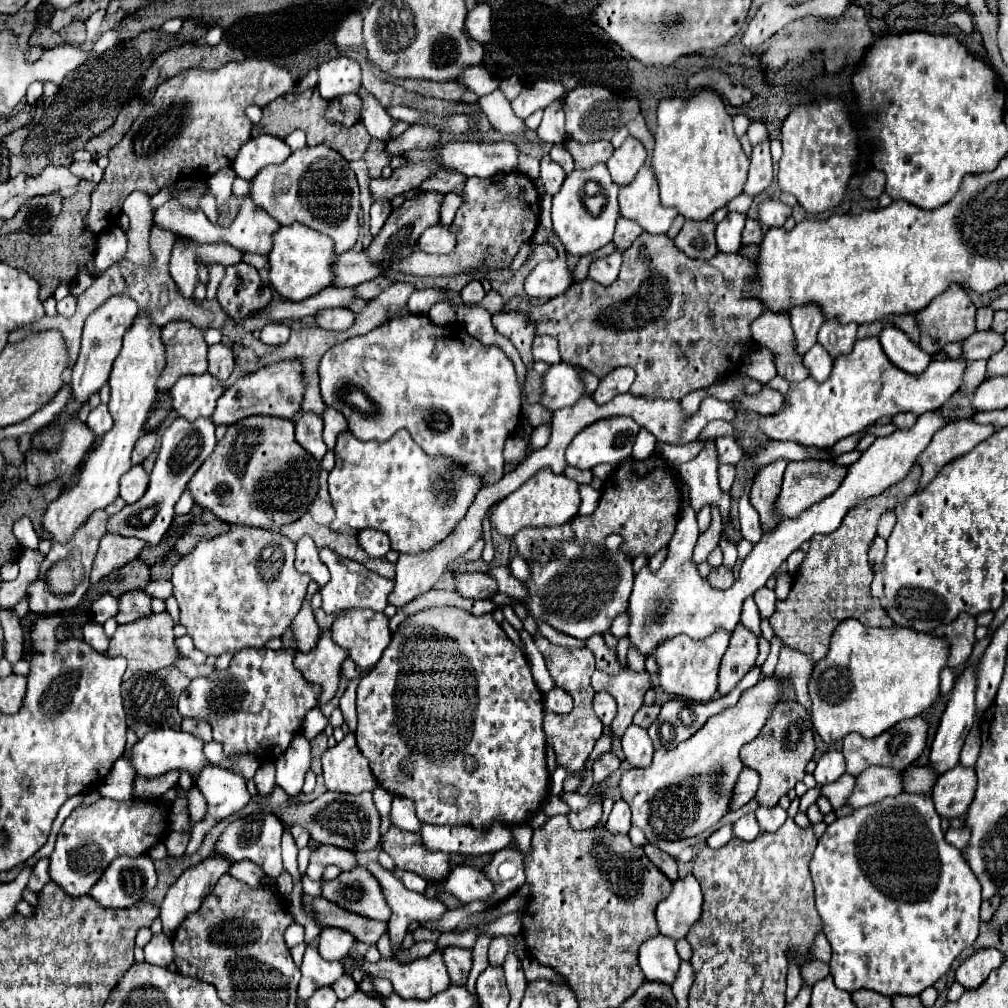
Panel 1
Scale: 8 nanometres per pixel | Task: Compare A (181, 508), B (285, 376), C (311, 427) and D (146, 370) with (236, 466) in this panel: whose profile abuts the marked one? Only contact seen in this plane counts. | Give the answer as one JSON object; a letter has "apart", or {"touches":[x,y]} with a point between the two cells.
{"A":{"touches":[190,496]},"B":{"touches":[262,415]},"C":{"touches":[303,447]},"D":"apart"}

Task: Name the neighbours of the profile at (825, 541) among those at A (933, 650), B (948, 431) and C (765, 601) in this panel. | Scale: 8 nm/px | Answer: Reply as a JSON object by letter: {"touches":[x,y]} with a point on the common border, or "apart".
{"A":{"touches":[848,619]},"B":{"touches":[921,474]},"C":{"touches":[773,610]}}

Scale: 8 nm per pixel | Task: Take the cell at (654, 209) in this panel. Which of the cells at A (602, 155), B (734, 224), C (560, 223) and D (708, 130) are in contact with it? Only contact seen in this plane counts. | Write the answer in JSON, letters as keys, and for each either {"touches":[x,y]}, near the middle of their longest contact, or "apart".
{"A":"apart","B":"apart","C":{"touches":[618,201]},"D":{"touches":[658,191]}}

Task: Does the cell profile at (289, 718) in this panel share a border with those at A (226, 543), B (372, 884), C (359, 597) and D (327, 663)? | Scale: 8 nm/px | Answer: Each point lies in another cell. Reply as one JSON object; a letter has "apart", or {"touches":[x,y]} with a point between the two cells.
{"A":{"touches":[249,648]},"B":"apart","C":"apart","D":{"touches":[306,677]}}

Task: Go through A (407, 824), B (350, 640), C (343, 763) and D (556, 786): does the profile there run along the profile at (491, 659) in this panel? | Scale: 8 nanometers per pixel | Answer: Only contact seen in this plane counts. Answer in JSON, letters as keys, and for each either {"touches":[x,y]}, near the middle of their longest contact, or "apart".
{"A":{"touches":[413,805]},"B":{"touches":[382,654]},"C":{"touches":[366,758]},"D":{"touches":[549,784]}}

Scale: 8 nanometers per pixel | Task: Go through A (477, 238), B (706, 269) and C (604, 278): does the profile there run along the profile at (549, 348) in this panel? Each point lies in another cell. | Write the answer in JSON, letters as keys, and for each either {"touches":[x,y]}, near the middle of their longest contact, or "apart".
{"A":"apart","B":{"touches":[556,340]},"C":"apart"}

